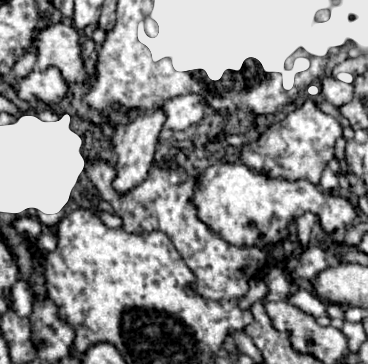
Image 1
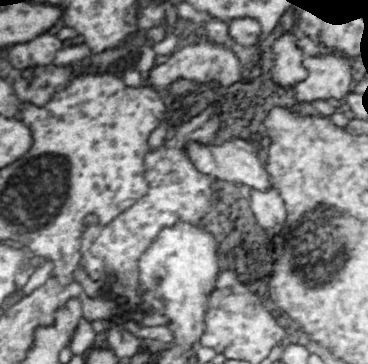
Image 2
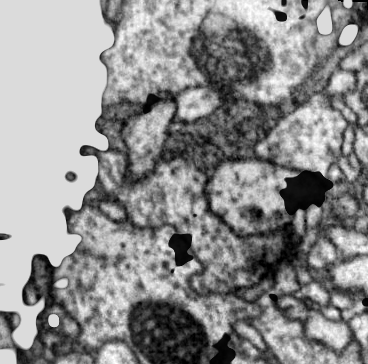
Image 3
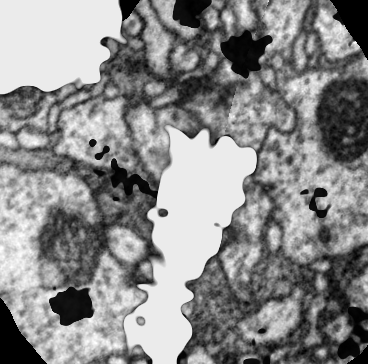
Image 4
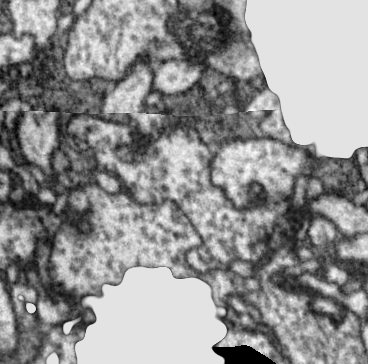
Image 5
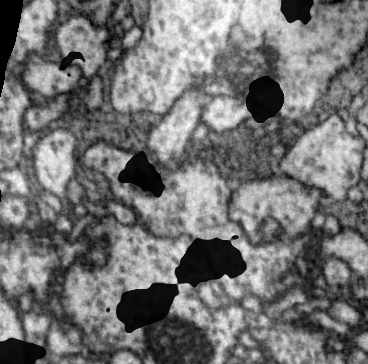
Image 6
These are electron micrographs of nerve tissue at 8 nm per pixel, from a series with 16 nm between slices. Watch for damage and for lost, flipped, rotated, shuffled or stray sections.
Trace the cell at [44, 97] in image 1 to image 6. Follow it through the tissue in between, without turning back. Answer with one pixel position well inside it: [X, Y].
[49, 79]

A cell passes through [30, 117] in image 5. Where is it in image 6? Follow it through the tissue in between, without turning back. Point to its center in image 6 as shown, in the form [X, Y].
[55, 158]

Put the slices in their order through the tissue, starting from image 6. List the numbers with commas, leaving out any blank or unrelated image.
6, 5, 4, 3, 2, 1

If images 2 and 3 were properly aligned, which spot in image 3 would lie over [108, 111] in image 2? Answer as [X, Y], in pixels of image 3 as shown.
[89, 261]

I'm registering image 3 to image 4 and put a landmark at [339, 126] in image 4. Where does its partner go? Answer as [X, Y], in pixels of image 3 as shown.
[165, 325]

